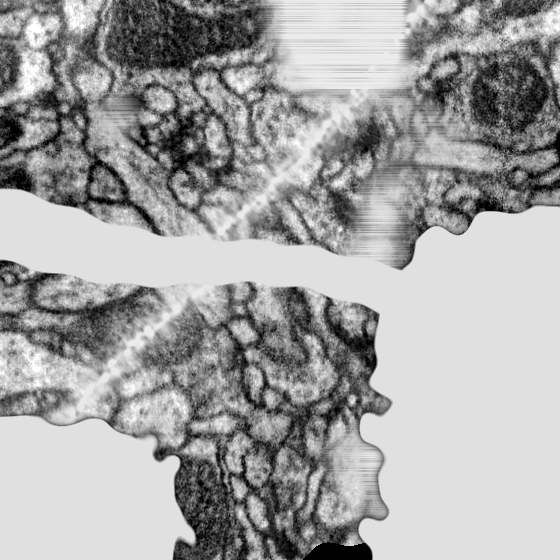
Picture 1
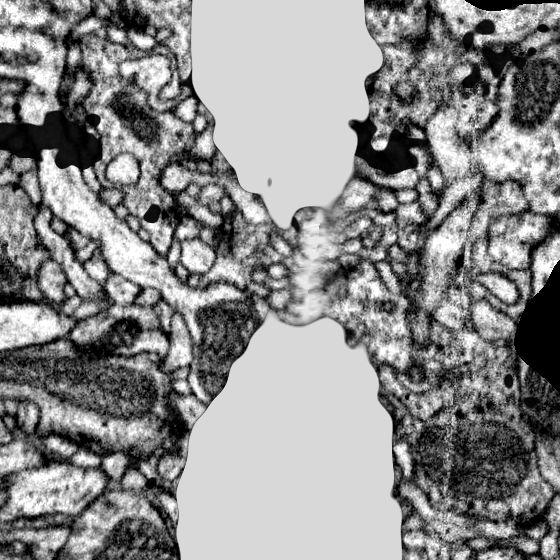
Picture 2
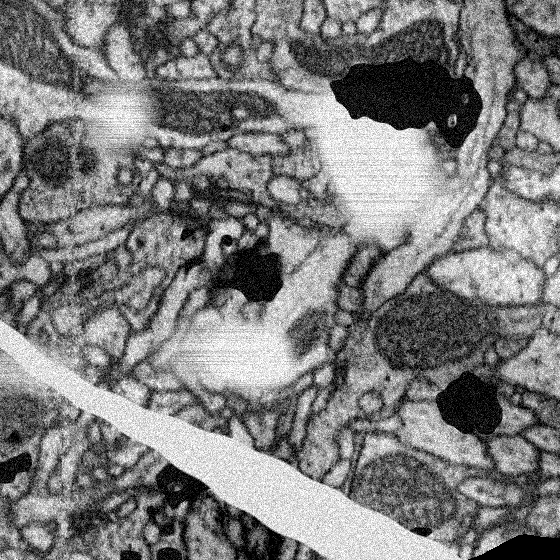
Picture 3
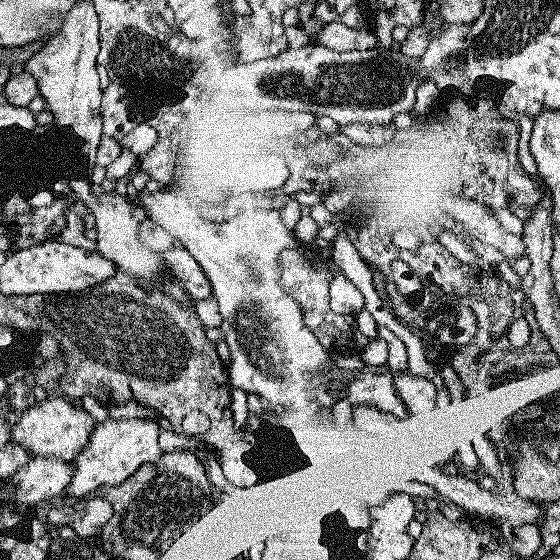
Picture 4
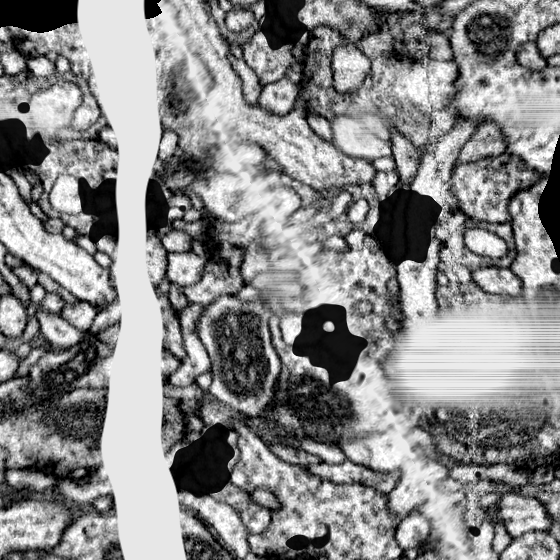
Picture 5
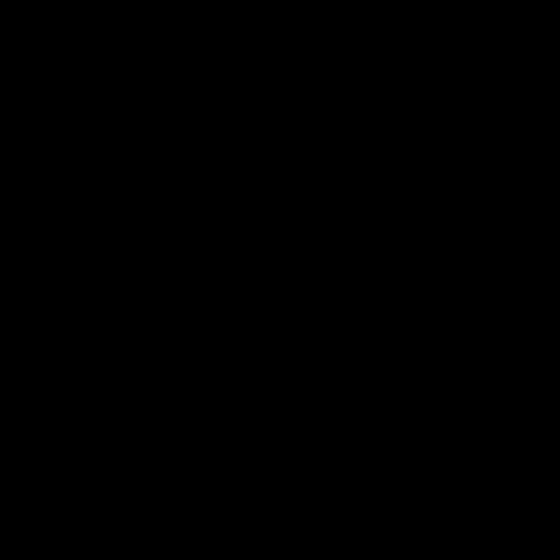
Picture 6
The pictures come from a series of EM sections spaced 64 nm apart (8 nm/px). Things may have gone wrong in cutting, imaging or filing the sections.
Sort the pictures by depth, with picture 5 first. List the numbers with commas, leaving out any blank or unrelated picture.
5, 2, 4, 3, 1

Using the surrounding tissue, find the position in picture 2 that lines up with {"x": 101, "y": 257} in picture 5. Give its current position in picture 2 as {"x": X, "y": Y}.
{"x": 144, "y": 236}

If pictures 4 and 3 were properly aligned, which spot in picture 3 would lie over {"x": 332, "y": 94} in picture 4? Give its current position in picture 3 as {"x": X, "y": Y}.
{"x": 214, "y": 119}

